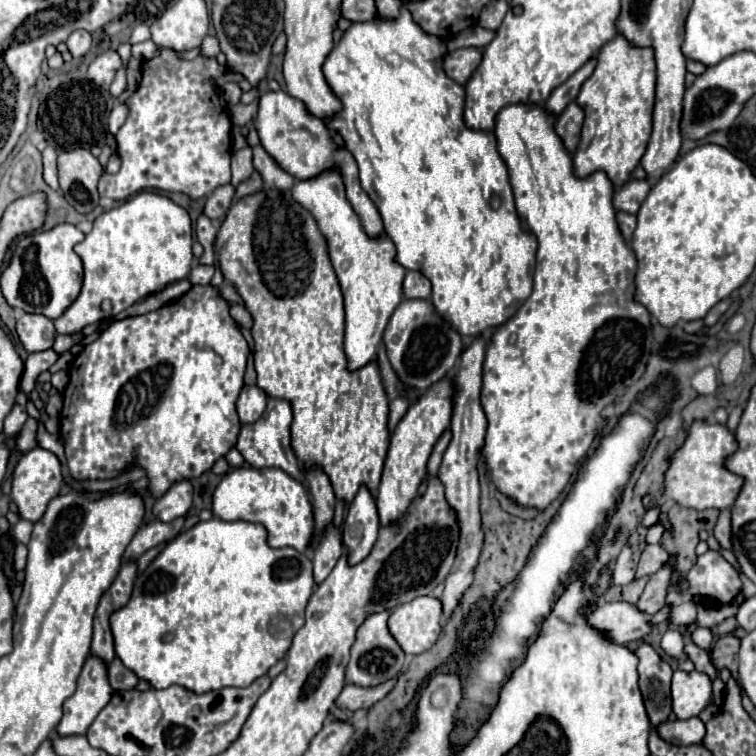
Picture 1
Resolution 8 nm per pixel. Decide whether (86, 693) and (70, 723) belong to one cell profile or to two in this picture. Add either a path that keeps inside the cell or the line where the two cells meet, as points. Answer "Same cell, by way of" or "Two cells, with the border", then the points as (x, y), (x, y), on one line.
Same cell, by way of (81, 728)

